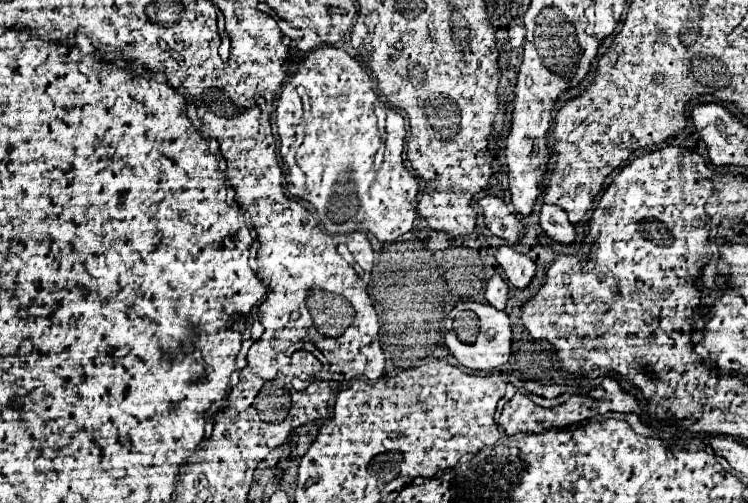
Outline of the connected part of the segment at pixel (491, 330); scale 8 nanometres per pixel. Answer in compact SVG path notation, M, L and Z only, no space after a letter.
M460 301L460 303L456 303L456 307L448 313L448 319L446 319L446 325L450 325L450 323L458 323L458 321L462 321L462 317L464 317L464 311L472 311L476 317L478 317L478 325L480 325L480 329L478 329L478 337L476 337L476 341L474 343L464 343L464 341L460 341L458 337L456 337L456 333L454 333L454 329L446 329L444 331L444 345L450 349L450 353L464 365L464 367L468 367L468 369L474 369L474 371L480 371L480 369L486 369L486 371L490 371L490 369L494 369L494 367L498 367L498 365L504 365L506 361L508 361L508 357L510 357L510 353L512 353L512 329L510 329L510 319L508 319L508 315L504 313L504 311L498 311L498 309L494 309L492 305L484 305L484 303L478 303L478 301Z

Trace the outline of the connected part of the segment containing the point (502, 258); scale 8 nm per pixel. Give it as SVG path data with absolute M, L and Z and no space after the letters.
M510 245L496 247L494 255L496 255L498 265L504 269L504 273L512 285L524 289L532 281L532 277L536 273L536 263L528 255L514 251Z

